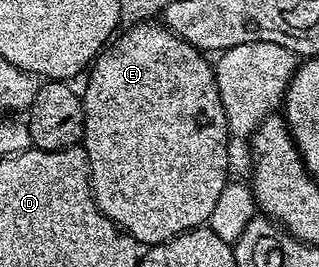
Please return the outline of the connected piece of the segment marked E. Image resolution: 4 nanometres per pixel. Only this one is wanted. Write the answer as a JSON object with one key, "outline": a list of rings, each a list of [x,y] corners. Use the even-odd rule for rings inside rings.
{"outline":[[[145,19],[140,24],[127,26],[125,33],[121,32],[92,62],[87,74],[88,86],[82,89],[82,148],[88,156],[92,196],[114,224],[144,247],[201,228],[210,211],[214,211],[222,187],[230,180],[230,134],[218,95],[215,68],[201,50],[174,35],[164,24],[151,25],[150,22]]]}

